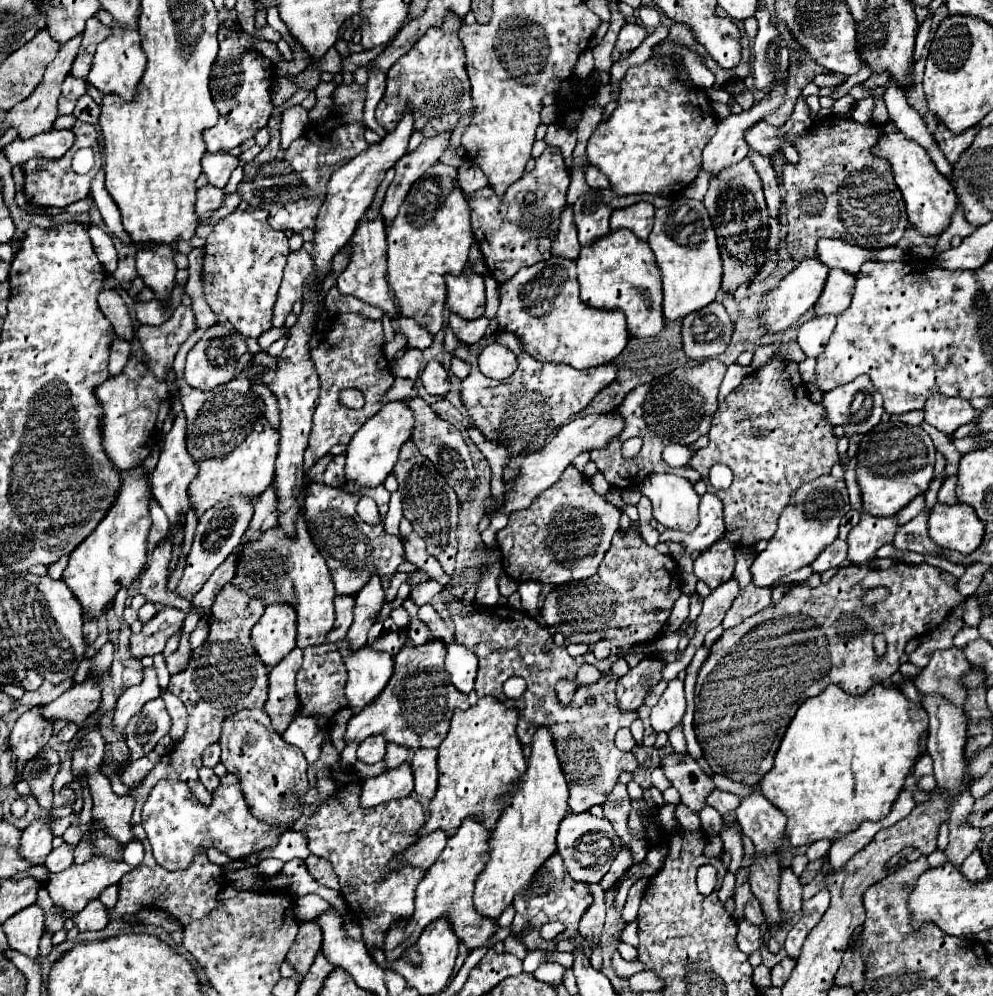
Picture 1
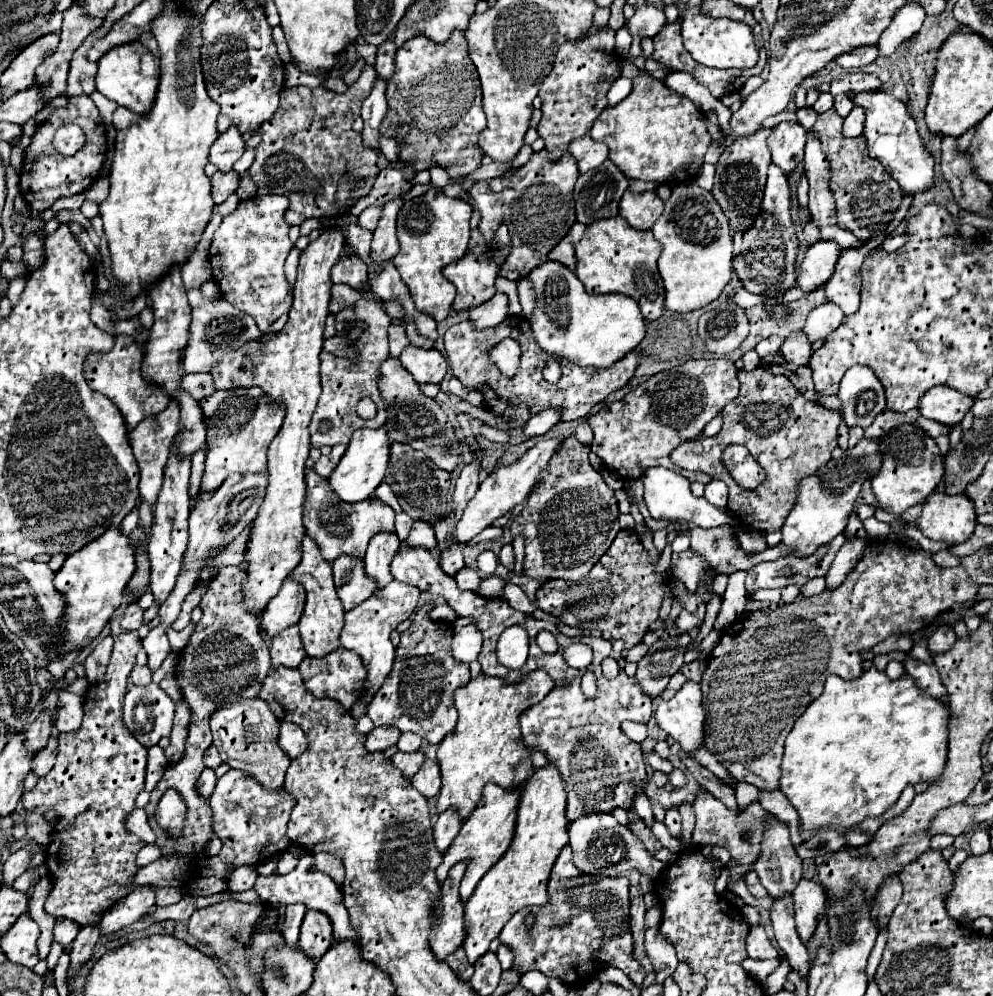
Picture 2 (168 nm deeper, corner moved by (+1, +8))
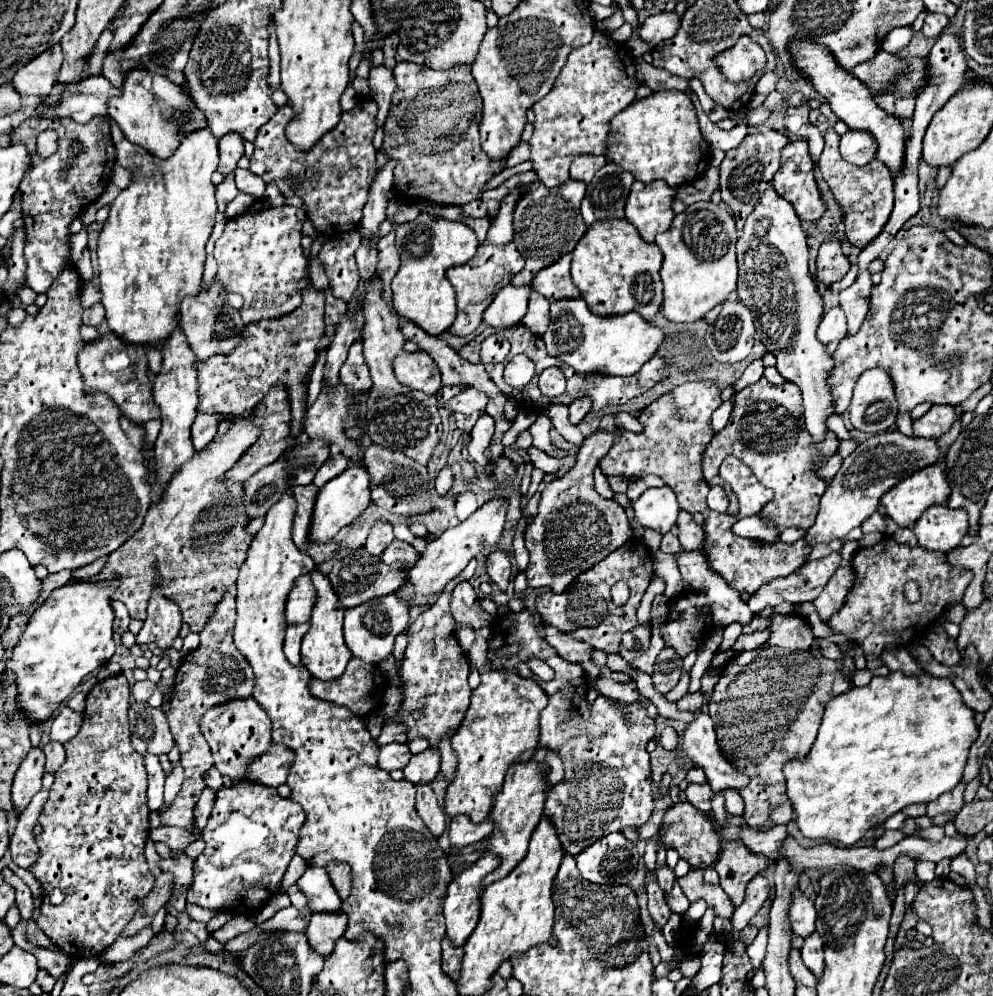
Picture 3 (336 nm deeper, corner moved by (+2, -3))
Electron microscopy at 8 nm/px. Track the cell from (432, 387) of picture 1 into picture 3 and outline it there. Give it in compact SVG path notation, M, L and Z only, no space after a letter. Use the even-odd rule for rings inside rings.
M400 351L392 361L392 367L396 379L410 389L434 395L442 387L440 369L426 351Z

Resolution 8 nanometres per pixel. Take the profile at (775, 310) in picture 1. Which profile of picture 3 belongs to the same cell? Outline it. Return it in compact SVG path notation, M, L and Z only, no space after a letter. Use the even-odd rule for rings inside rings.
M832 235L820 245L818 251L818 271L816 279L820 283L836 283L850 271L850 261L842 253L842 235Z

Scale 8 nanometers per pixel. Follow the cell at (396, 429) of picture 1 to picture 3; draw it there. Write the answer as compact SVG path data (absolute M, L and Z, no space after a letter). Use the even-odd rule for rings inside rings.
M350 463L350 467L340 473L334 481L328 481L318 491L314 511L312 511L312 523L310 523L310 541L312 543L326 543L330 541L342 527L350 525L370 503L370 483L368 483L368 473L364 465Z

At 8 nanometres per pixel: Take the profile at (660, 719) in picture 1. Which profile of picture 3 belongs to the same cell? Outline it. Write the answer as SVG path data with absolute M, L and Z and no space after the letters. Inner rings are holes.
M696 711L694 715L696 721L690 723L680 737L680 749L686 757L694 761L696 767L704 769L714 793L722 793L726 789L740 791L744 785L748 785L748 775L740 773L724 757L724 753L720 753L720 745L710 715L706 715L704 711Z

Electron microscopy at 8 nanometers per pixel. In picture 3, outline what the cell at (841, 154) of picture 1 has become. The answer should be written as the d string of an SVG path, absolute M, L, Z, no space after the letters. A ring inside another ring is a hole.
M832 127L826 131L824 141L826 141L826 145L824 145L824 151L820 155L818 169L822 171L822 177L828 181L834 197L838 199L842 209L846 211L846 215L844 215L846 239L854 247L864 249L882 231L882 227L886 225L886 221L892 213L892 207L894 207L892 173L880 161L872 161L866 167L858 167L858 165L852 165L852 163L844 161L840 157L840 151L838 151L840 135Z

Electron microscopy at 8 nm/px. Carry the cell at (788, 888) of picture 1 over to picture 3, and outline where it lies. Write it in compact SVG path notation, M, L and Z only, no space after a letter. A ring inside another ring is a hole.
M818 933L810 935L808 939L804 939L804 947L802 947L802 961L804 965L816 975L816 979L820 977L820 973L824 971L824 947L822 947L822 939Z

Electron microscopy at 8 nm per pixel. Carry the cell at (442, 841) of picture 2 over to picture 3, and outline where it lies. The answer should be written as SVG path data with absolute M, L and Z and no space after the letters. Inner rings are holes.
M456 815L450 823L448 835L450 835L450 843L454 849L474 845L474 843L488 839L492 835L492 819L482 821L482 823L472 823L470 817Z

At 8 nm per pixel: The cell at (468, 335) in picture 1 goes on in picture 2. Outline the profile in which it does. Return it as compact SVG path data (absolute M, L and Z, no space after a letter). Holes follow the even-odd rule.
M495 294L491 300L483 302L481 306L469 308L469 320L477 330L485 328L495 328L499 322L507 318L507 296L505 294Z

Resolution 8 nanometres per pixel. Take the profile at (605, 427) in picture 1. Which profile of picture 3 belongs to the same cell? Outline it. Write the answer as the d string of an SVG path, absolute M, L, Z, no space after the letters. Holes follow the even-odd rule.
M492 499L484 503L480 509L476 509L464 523L444 531L438 539L430 541L426 551L418 557L416 565L410 569L410 579L404 581L394 595L406 601L408 605L430 605L434 601L434 595L442 593L446 583L458 577L470 559L474 559L478 553L490 551L498 543L498 537L504 527L506 507L508 507L506 499Z

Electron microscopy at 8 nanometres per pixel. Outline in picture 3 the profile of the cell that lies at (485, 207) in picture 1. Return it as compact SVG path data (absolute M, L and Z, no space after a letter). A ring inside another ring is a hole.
M530 181L526 187L526 193L516 205L514 211L514 229L516 229L516 247L526 257L526 267L512 279L512 285L530 285L534 275L556 263L562 255L572 253L580 237L586 233L584 219L580 217L580 201L584 199L586 185L582 181L566 181L560 187L548 189L540 181Z

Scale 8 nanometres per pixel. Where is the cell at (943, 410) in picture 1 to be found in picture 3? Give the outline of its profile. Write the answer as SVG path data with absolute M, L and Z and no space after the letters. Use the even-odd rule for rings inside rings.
M932 405L932 409L914 421L914 437L938 439L942 437L954 423L956 409L950 405Z

